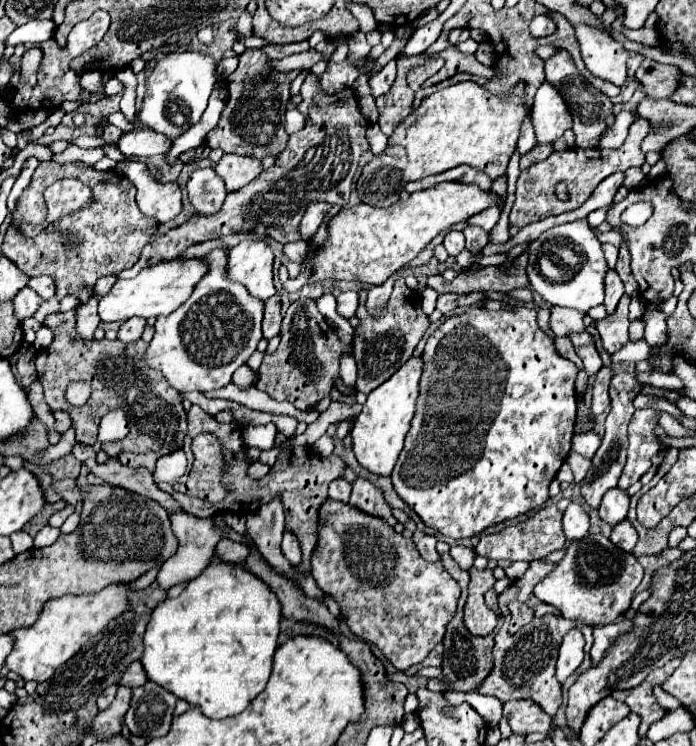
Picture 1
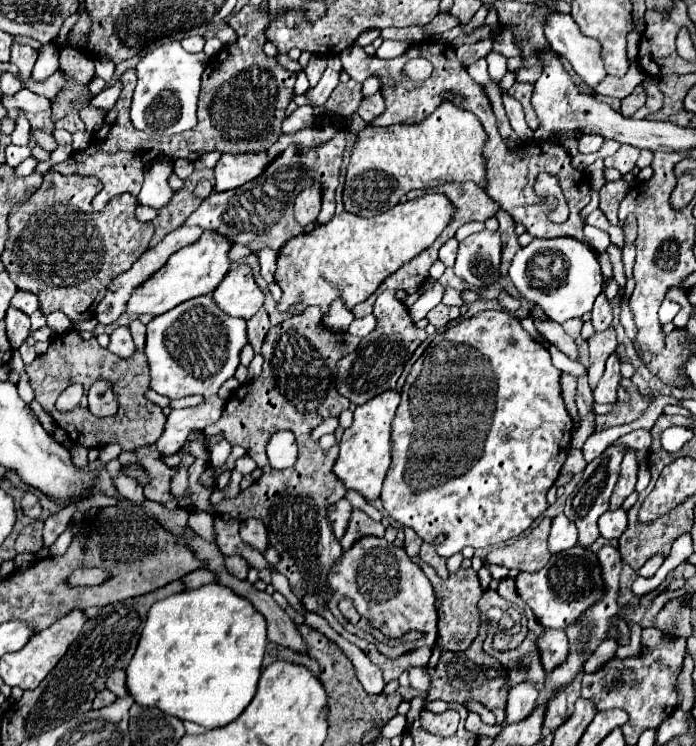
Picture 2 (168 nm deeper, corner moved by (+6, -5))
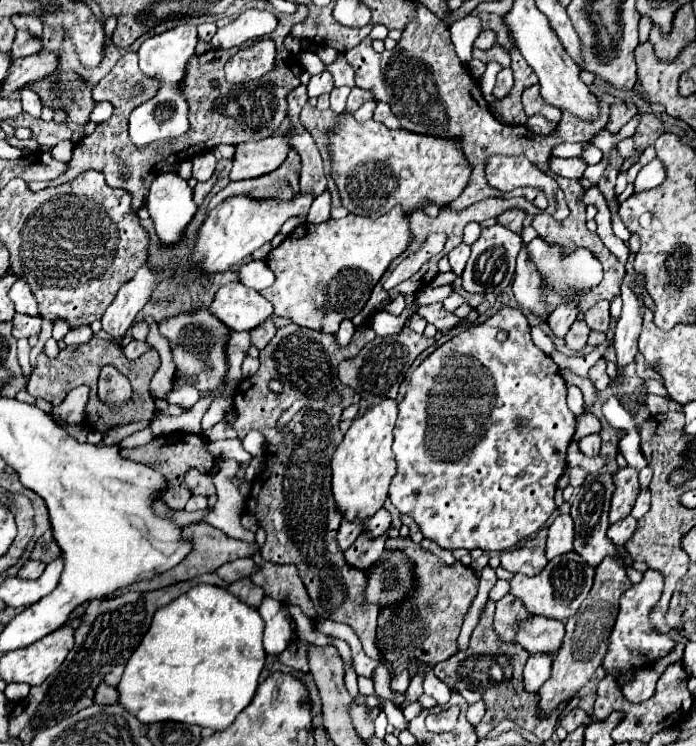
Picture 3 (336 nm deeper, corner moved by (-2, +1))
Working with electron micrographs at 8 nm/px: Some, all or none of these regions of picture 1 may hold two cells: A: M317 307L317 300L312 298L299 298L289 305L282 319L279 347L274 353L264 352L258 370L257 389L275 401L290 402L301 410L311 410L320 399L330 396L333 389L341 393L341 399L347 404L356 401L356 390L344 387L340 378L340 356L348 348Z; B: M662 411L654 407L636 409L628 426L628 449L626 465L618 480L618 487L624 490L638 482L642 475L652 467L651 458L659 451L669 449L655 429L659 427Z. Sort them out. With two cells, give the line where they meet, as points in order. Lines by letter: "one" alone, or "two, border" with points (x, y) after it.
A: one
B: one

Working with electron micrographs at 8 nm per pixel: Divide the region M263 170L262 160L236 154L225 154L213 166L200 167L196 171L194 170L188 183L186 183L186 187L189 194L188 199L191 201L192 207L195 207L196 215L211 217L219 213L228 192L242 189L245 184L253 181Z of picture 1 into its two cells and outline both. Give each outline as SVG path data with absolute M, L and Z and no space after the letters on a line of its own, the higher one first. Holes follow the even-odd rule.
M225 154L213 168L224 181L227 192L242 189L264 170L262 160L236 154Z
M213 166L197 168L190 176L186 187L196 215L211 217L219 213L228 192Z

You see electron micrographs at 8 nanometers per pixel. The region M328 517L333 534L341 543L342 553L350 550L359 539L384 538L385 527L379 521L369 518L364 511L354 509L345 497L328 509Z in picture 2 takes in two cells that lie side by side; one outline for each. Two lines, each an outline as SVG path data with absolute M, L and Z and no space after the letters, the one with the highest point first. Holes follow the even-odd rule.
M345 497L341 498L336 505L328 509L329 521L331 522L333 534L337 541L340 541L345 535L353 509L352 504Z
M353 509L347 531L340 540L342 553L350 550L359 539L366 537L384 538L385 531L385 527L379 521L375 522L360 509Z

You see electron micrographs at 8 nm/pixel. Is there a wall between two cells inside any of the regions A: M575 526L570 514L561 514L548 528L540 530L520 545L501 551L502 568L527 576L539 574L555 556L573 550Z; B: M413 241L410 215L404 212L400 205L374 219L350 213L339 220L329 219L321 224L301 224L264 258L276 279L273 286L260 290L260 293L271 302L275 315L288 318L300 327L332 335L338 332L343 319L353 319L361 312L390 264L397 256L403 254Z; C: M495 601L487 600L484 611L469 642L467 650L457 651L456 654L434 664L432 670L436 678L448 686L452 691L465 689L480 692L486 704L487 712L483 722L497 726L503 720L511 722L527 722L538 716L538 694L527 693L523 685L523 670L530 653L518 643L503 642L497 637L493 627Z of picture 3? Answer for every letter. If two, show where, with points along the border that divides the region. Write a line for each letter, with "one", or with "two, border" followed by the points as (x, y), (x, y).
A: two, border (548, 528), (545, 540), (545, 554), (549, 561)
B: one
C: one

